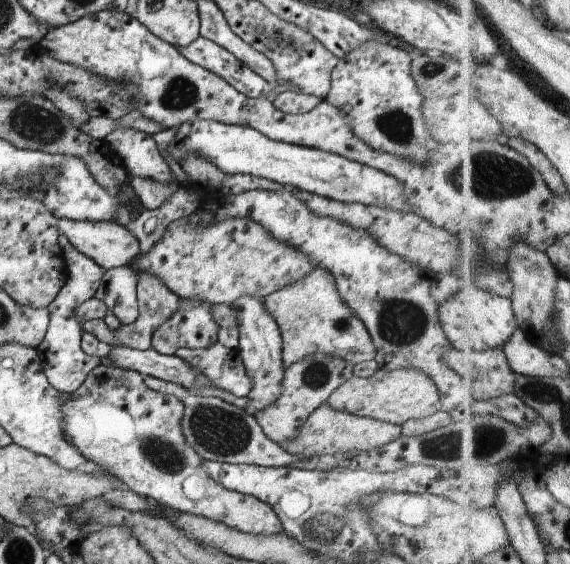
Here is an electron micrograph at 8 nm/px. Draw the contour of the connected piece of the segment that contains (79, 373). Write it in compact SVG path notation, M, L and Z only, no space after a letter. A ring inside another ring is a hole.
M59 235L58 241L61 254L67 266L67 283L56 295L56 299L48 305L50 311L49 327L39 346L38 357L48 383L58 392L71 394L78 391L80 385L86 381L86 377L100 364L97 356L86 355L81 349L81 336L83 327L80 327L76 319L76 309L86 303L93 296L104 301L109 311L120 321L121 325L131 324L138 319L137 283L138 271L131 265L120 266L104 270L90 257L80 253L76 247L63 235Z

